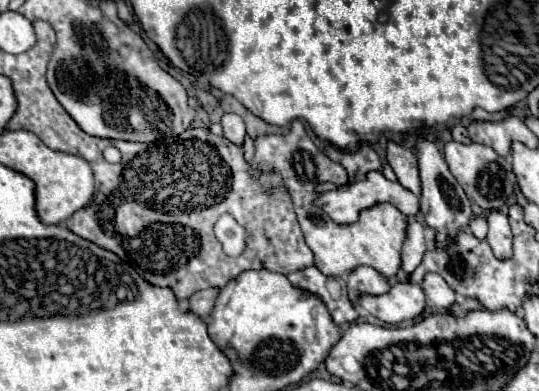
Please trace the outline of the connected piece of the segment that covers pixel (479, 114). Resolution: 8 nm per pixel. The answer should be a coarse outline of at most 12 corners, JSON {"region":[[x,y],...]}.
{"region":[[481,108],[470,114],[472,121],[496,122],[508,115],[507,110],[491,114]]}

